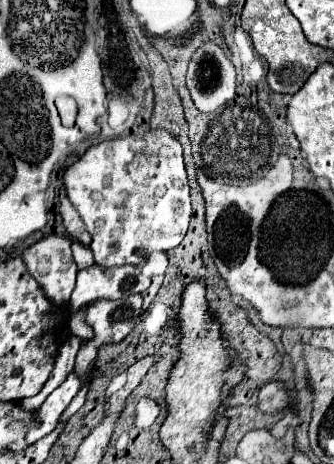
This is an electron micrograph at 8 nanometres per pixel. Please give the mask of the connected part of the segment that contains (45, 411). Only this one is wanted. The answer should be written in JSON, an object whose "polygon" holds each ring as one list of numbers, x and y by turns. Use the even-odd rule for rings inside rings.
{"polygon":[[70,373,68,379,66,379,56,391,52,391,52,395,42,403,42,407,40,407,38,413,36,413,36,419,38,419,42,425,40,425,38,429,32,429,32,431,26,435,26,443,28,443,28,445,36,443,38,439,46,437,52,429,56,429,56,425,58,425,64,409,70,405,70,401,72,401,74,395,78,393,78,387,80,387,78,375]]}

